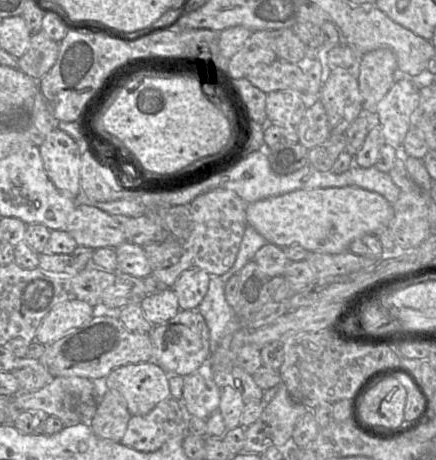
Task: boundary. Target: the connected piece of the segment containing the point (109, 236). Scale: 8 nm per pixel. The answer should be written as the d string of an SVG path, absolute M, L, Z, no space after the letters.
M77 204L69 215L66 232L77 245L91 249L117 248L126 242L126 237L115 219L109 213L91 205Z

